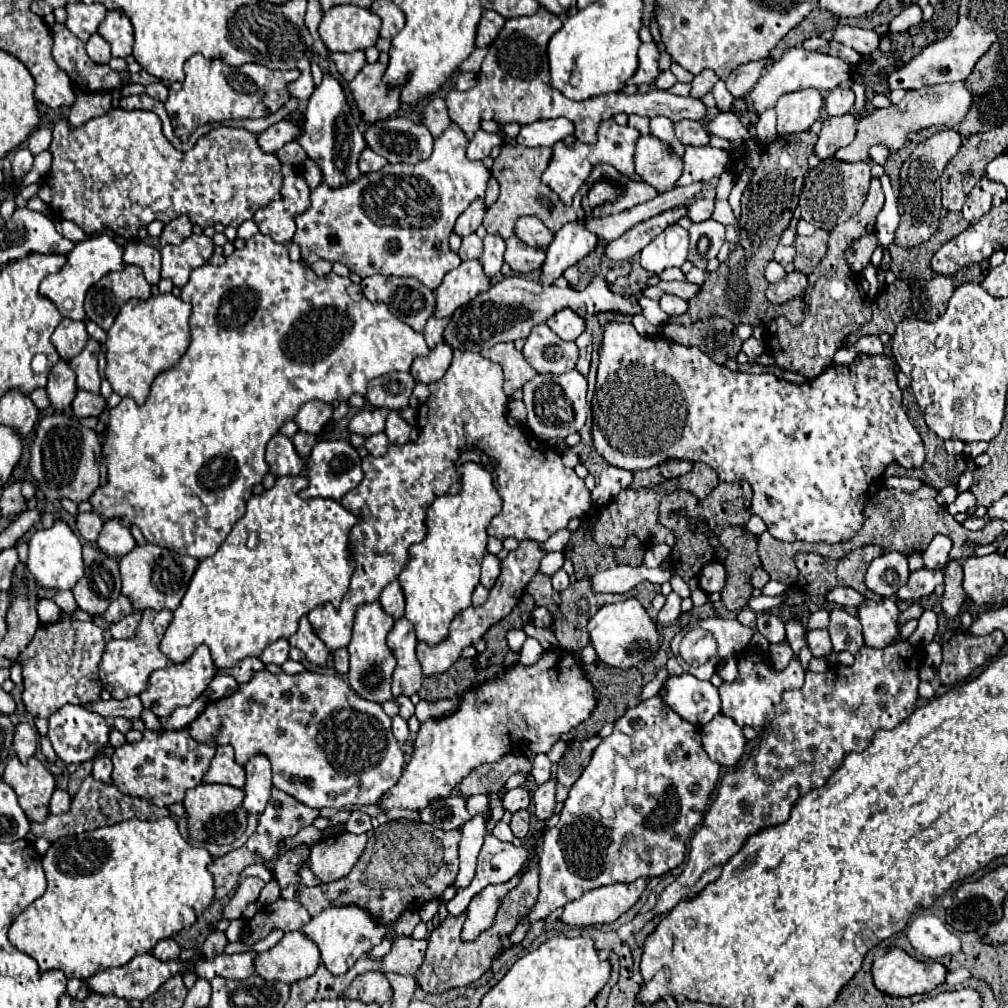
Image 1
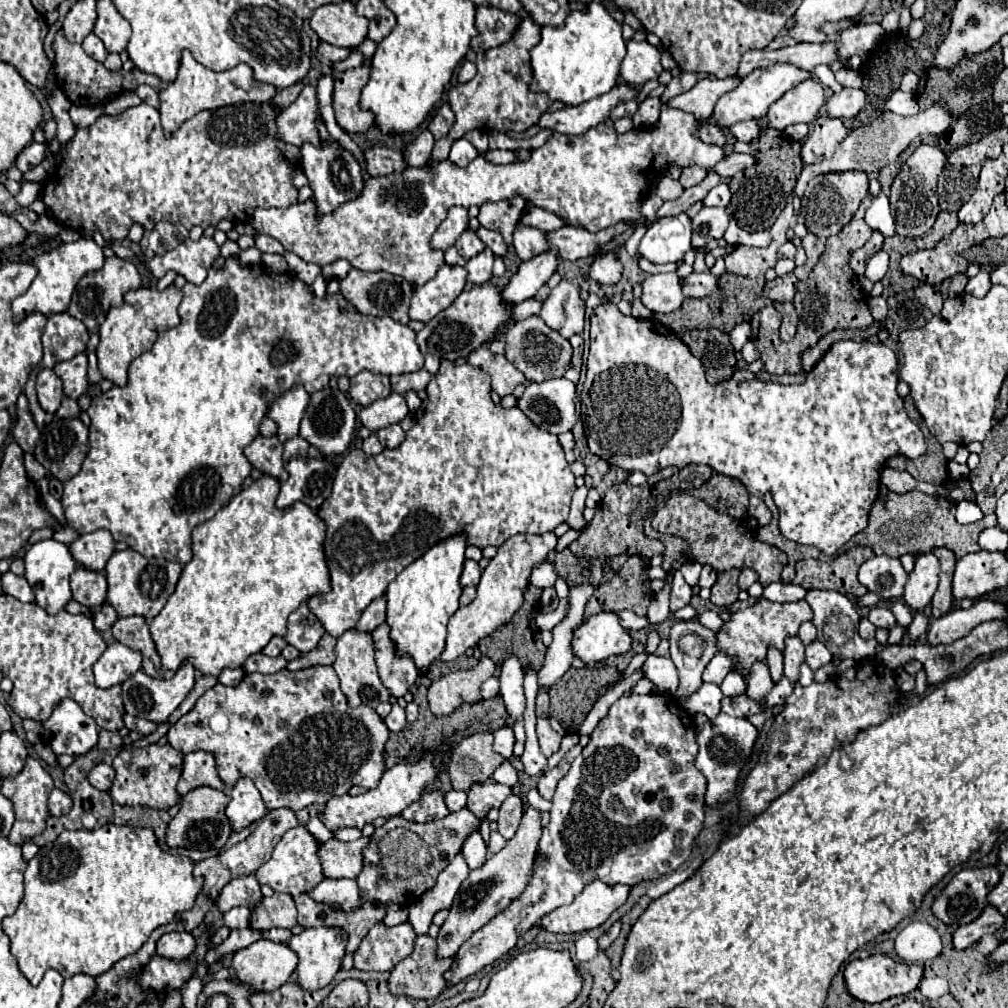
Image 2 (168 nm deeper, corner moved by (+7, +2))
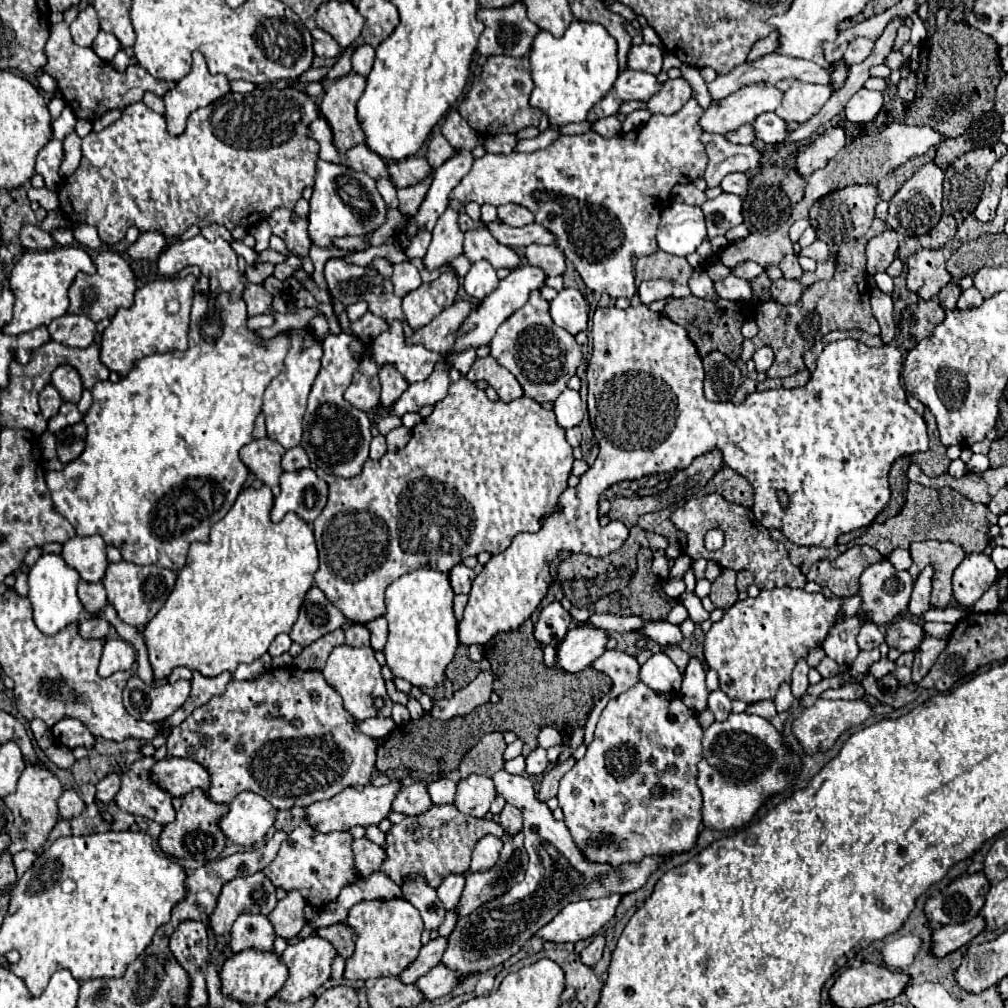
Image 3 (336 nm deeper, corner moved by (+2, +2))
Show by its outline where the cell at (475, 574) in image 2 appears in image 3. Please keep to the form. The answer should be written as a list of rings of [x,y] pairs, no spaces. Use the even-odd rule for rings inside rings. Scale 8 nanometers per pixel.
[[[457,563],[449,571],[449,581],[451,581],[451,587],[455,593],[469,593],[473,579],[475,579],[475,571],[463,563]]]

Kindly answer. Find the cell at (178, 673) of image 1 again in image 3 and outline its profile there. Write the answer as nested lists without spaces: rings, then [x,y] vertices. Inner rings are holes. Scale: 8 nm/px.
[[[131,675],[123,691],[123,703],[129,715],[153,723],[175,713],[187,701],[189,691],[191,681],[187,679],[155,687],[143,683],[137,675]]]

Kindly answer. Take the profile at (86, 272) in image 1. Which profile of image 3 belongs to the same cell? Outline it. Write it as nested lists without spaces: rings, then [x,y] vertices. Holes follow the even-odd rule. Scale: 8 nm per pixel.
[[[69,245],[69,247],[53,247],[51,251],[27,251],[13,267],[11,271],[11,279],[9,279],[9,285],[15,289],[15,307],[13,307],[13,321],[11,325],[7,325],[7,329],[3,329],[5,333],[9,335],[19,335],[19,333],[29,333],[33,331],[35,327],[39,325],[49,325],[55,317],[61,317],[67,313],[67,305],[69,305],[69,299],[67,299],[67,291],[75,279],[75,275],[83,271],[83,273],[95,273],[95,263],[93,259],[89,257],[89,253],[83,249],[83,247],[75,247],[75,245]]]

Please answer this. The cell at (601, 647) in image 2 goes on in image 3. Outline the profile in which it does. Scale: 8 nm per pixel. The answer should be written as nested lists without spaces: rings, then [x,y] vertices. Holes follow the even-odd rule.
[[[577,627],[569,631],[557,647],[557,667],[569,673],[583,671],[605,653],[609,635],[597,627]]]

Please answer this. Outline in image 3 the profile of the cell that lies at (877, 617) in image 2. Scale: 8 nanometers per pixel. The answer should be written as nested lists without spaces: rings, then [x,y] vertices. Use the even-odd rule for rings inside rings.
[[[895,617],[887,625],[887,645],[899,649],[901,653],[917,649],[923,637],[925,637],[923,629],[915,621],[905,619],[905,617]]]

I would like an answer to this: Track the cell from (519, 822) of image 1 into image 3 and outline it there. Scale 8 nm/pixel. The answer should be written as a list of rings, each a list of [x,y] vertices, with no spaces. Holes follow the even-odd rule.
[[[505,805],[501,811],[501,827],[505,835],[515,835],[521,831],[521,811],[515,805]]]

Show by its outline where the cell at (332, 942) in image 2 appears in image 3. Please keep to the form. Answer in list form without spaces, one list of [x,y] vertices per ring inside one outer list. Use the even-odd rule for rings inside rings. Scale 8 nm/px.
[[[311,935],[295,945],[289,945],[281,961],[289,967],[289,979],[279,991],[279,997],[295,1003],[315,993],[325,981],[331,979],[331,963],[335,961],[335,947],[319,935]]]

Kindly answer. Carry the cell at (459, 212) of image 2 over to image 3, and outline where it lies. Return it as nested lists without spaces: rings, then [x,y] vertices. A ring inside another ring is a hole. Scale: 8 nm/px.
[[[449,207],[437,221],[433,229],[433,241],[423,257],[423,263],[429,271],[439,269],[445,263],[451,263],[463,253],[463,231],[459,229],[459,211]]]

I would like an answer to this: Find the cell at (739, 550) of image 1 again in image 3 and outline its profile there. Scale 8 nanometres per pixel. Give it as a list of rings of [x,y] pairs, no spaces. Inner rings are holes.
[[[723,569],[723,573],[713,581],[709,599],[713,601],[715,607],[719,609],[729,609],[731,605],[737,603],[737,587],[735,587],[737,573],[731,569]]]

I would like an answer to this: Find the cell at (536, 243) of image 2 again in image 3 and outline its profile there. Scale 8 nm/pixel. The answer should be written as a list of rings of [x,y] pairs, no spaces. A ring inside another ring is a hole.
[[[529,245],[525,257],[531,265],[545,269],[547,275],[563,275],[565,271],[565,255],[553,245]]]

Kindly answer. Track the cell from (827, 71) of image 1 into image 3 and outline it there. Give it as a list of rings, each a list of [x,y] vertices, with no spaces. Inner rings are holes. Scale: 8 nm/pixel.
[[[753,83],[721,101],[713,101],[699,119],[699,125],[709,133],[731,133],[745,123],[753,123],[761,113],[775,111],[781,99],[783,91],[771,87],[771,83]]]

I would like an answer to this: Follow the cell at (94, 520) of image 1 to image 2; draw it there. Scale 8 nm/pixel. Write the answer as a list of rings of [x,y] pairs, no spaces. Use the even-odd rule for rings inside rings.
[[[64,525],[64,529],[60,529],[60,531],[56,531],[56,533],[52,535],[52,539],[54,539],[54,541],[60,541],[60,543],[64,543],[64,545],[72,543],[76,537],[78,537],[78,533],[76,533],[74,529],[66,527],[66,525]]]

